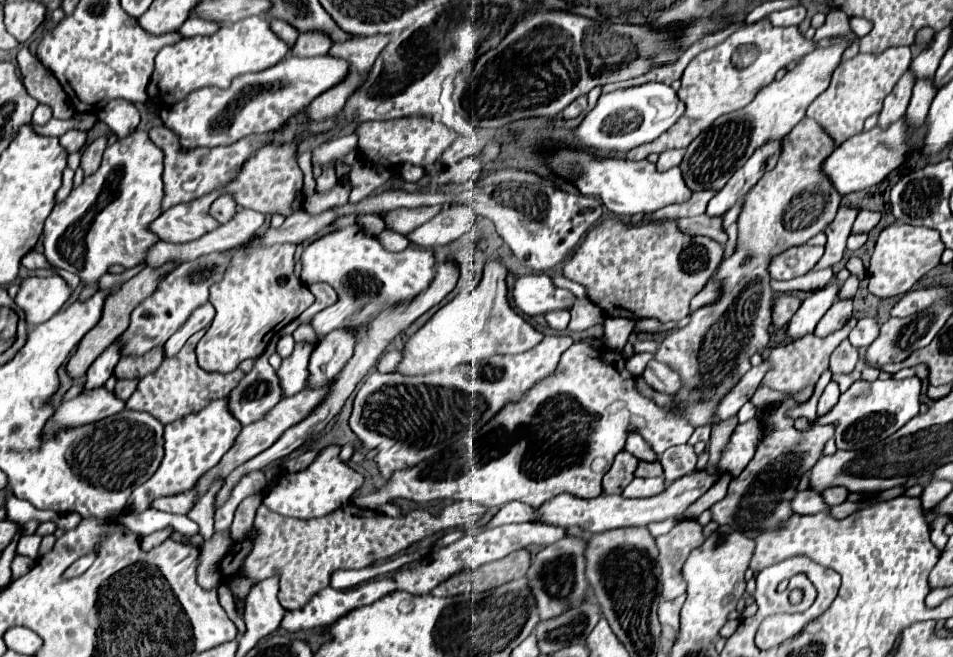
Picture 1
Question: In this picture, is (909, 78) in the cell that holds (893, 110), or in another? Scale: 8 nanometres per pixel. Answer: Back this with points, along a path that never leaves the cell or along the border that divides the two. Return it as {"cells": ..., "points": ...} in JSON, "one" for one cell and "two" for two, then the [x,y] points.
{"cells":"one","points":[[903,101]]}

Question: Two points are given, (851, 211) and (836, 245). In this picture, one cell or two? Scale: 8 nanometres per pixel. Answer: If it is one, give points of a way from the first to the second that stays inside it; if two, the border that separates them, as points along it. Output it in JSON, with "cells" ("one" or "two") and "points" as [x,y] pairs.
{"cells":"one","points":[[843,228]]}

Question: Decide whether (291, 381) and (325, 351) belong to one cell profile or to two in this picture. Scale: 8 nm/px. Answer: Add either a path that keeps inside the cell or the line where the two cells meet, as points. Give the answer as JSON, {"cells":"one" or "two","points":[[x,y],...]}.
{"cells":"two","points":[[308,385],[308,366],[312,352],[314,351],[316,344]]}

